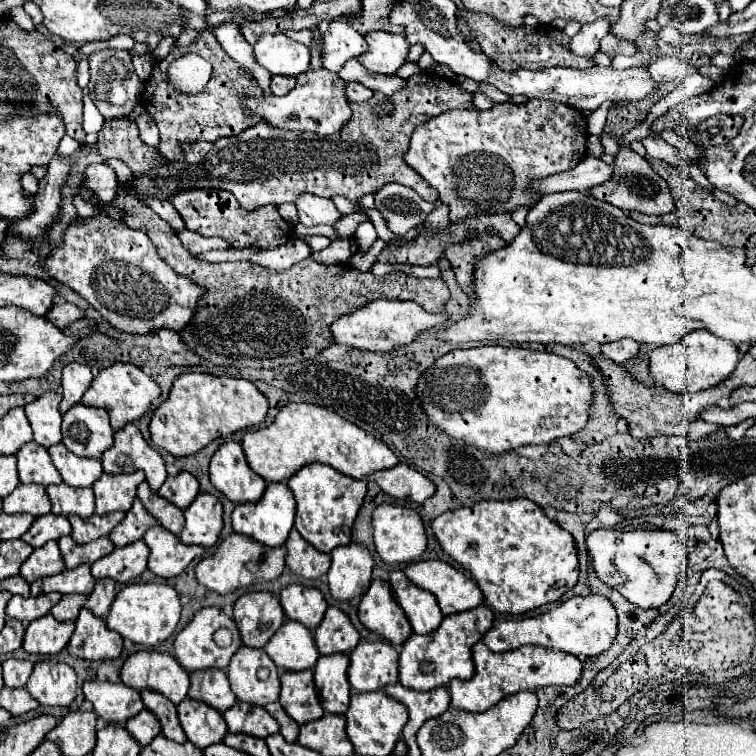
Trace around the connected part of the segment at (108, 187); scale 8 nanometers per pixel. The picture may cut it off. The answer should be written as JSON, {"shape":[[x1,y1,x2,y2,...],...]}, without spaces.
{"shape":[[90,164,84,170,84,182,102,202,110,202,118,194,116,170,108,164]]}

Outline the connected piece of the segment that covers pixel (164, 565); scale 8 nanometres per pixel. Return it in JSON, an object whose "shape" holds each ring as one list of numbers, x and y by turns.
{"shape":[[154,526,144,534,144,542,150,548,148,570,160,578,174,578,184,572,184,568,204,554,202,546,186,546,162,526]]}

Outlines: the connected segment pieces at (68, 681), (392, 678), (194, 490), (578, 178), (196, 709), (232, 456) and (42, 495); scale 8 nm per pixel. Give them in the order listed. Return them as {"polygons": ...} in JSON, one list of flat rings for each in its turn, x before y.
{"polygons":[[[43,660,34,666,26,690,42,706,68,706,76,698,76,672,64,662]],[[360,640,350,652,348,682,356,692,382,690,398,682,398,652,384,640]],[[180,472,178,476,168,476,162,488,158,490,162,498,172,502,180,510,186,510,190,502,194,502,194,498,198,496,198,492,200,492,198,480,188,472]],[[586,156,576,168,554,174,544,178,542,182,534,182,534,190,536,192,564,192,564,190,590,190,594,186,600,186,604,182,608,182,608,178,612,176,614,168,606,162,602,162,600,158,594,156]],[[190,698,182,700,176,708,186,738,200,750,222,742,222,738,226,736,226,722,218,710]],[[224,442,210,460,210,482,234,504,254,504,262,498,266,482,248,468,242,446]],[[20,484,12,494,4,498,6,514,32,514,34,518,50,512,50,498,44,486,38,484]]]}

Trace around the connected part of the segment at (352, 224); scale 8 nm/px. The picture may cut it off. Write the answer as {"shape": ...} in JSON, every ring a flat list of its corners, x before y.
{"shape":[[352,212,352,214,346,214,346,216,342,216,336,224,334,224,334,228,336,228,336,232,338,232,338,238,346,238,346,236,354,236,354,230,356,230,356,226,360,224,360,222,364,222,368,216,364,214,364,212]]}

